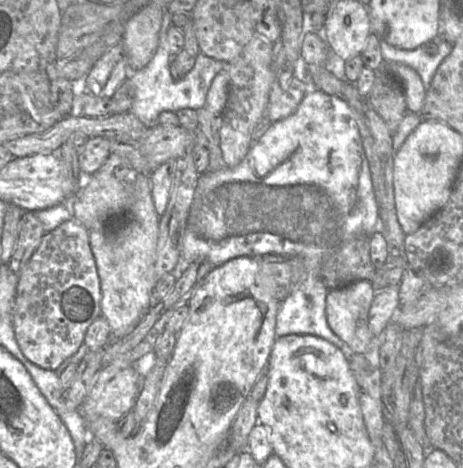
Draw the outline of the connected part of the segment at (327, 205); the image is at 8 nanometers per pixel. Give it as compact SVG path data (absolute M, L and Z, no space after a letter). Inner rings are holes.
M309 89L297 109L288 117L273 122L264 135L252 144L237 166L222 165L199 174L186 220L179 260L172 273L175 278L179 278L198 259L204 259L216 267L240 256L275 254L298 257L303 263L303 274L290 294L280 302L276 316L276 336L310 334L341 349L348 345L328 325L326 296L329 290L321 280L320 269L325 257L346 240L371 236L378 230L378 225L379 205L351 107L337 96Z

